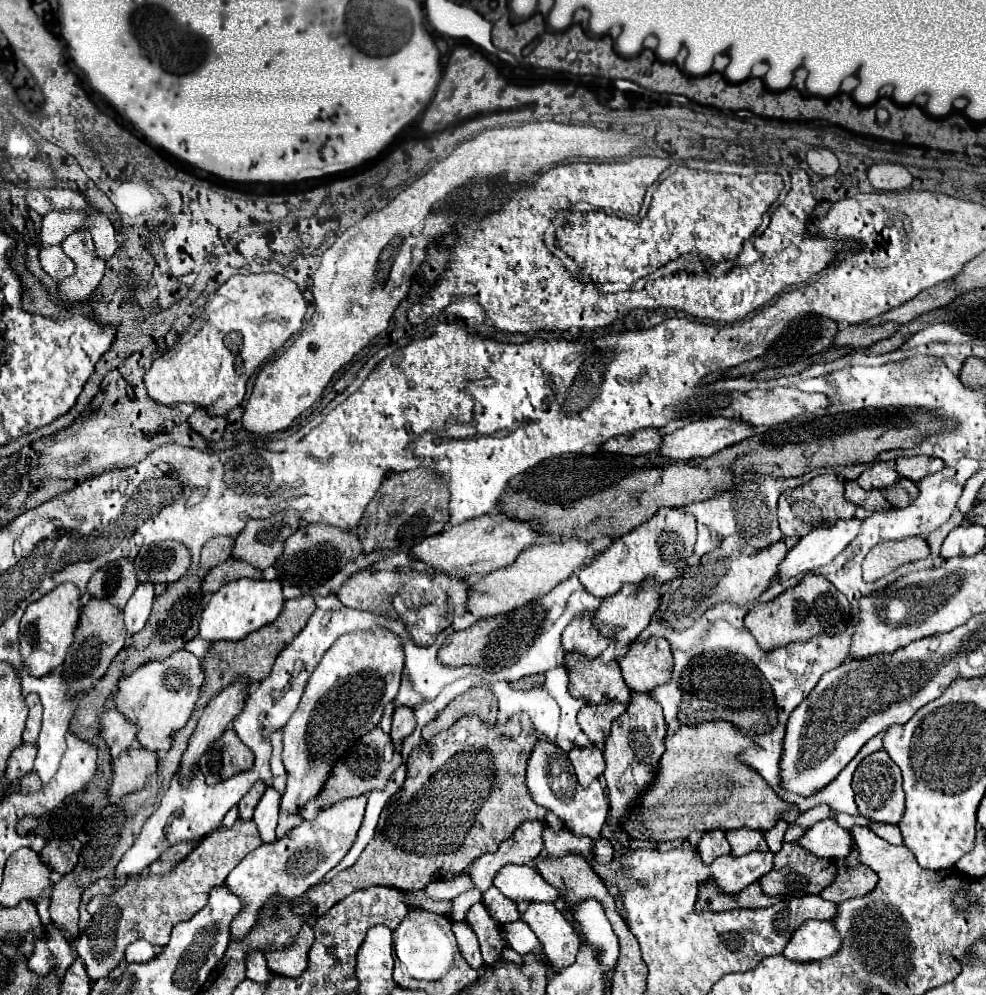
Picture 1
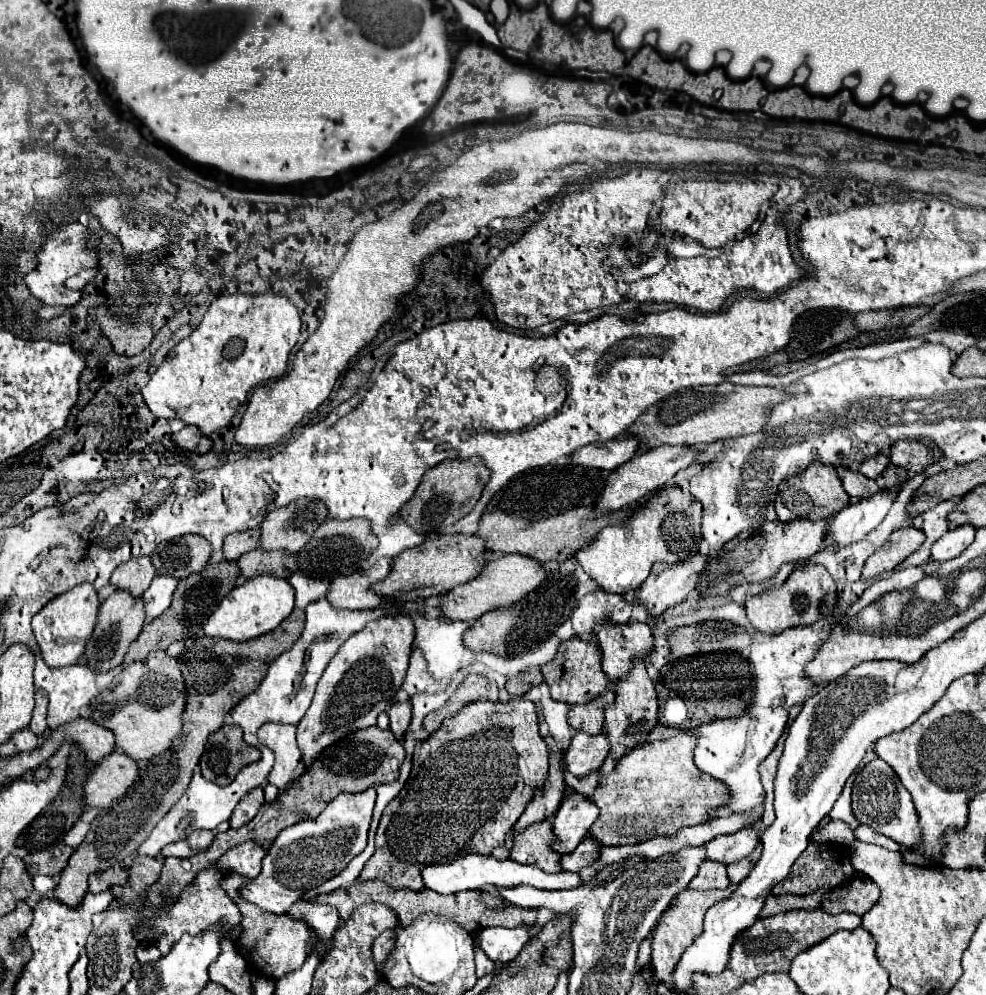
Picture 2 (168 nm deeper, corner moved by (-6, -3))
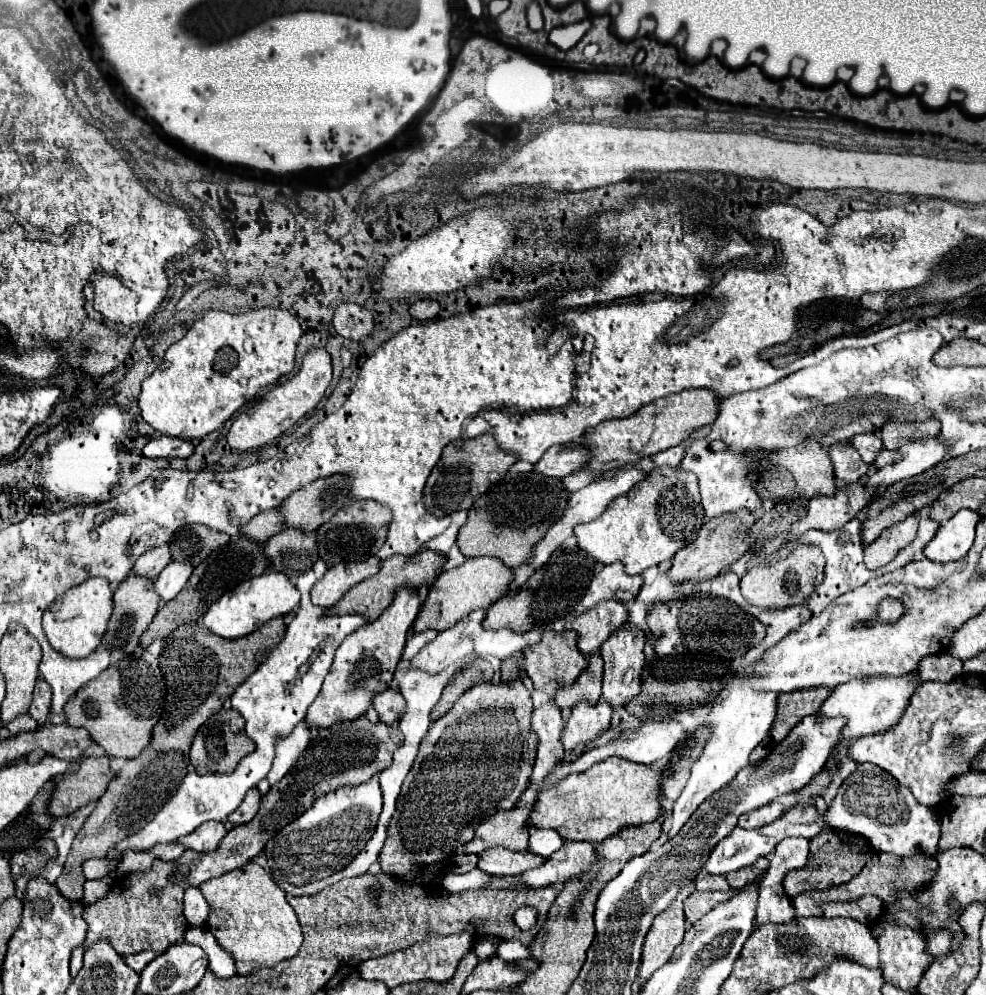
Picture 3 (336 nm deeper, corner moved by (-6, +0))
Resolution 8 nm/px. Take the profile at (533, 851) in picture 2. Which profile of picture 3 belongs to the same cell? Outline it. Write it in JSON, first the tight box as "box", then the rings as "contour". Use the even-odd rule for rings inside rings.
{"box":[466,806,530,854],"contour":[[[514,806],[514,810],[498,810],[498,814],[484,818],[474,830],[474,838],[466,842],[466,854],[480,854],[488,848],[502,846],[514,852],[522,852],[528,846],[528,828],[526,818],[530,816],[528,808]]]}

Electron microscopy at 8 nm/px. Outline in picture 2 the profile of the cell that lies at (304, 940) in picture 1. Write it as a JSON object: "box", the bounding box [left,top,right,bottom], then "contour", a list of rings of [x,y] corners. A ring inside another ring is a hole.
{"box":[222,875,312,979],"contour":[[[228,875],[224,881],[222,881],[222,887],[224,891],[236,901],[240,913],[242,913],[242,929],[244,929],[244,935],[242,939],[238,941],[238,949],[240,953],[248,953],[250,957],[250,967],[256,969],[258,973],[270,977],[270,979],[278,979],[278,977],[284,977],[286,973],[292,973],[296,969],[300,969],[308,957],[308,951],[310,951],[310,943],[312,943],[312,929],[304,923],[304,921],[294,921],[290,919],[286,913],[284,915],[276,915],[276,913],[270,913],[270,911],[262,911],[260,907],[256,905],[250,905],[246,901],[242,901],[238,897],[238,889],[248,883],[246,877],[242,875]]]}

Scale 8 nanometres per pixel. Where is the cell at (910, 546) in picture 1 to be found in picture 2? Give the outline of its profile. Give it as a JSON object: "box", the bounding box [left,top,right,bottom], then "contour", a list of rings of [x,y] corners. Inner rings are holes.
{"box":[862,527,926,579],"contour":[[[914,527],[894,531],[890,539],[884,543],[884,547],[880,547],[868,557],[862,571],[862,579],[874,579],[880,573],[896,569],[908,555],[912,555],[922,547],[924,539],[926,539],[924,533]]]}

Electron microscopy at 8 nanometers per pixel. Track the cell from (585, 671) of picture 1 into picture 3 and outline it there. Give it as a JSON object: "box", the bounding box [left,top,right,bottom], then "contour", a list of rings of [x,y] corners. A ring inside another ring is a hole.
{"box":[524,628,586,696],"contour":[[[546,628],[542,632],[542,640],[538,644],[524,648],[524,670],[536,690],[544,692],[546,696],[554,696],[556,690],[568,688],[574,684],[574,680],[586,668],[586,658],[578,652],[576,640],[578,640],[578,634],[574,630],[556,632],[552,628]]]}

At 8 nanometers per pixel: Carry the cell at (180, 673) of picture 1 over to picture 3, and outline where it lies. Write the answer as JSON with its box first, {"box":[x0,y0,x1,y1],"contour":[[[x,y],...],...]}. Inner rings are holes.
{"box":[64,650,166,758],"contour":[[[148,650],[124,656],[116,664],[108,666],[94,682],[88,682],[78,690],[74,700],[64,708],[66,724],[86,728],[90,738],[106,750],[108,756],[136,758],[148,744],[152,728],[164,708],[166,686],[158,668],[158,658]]]}

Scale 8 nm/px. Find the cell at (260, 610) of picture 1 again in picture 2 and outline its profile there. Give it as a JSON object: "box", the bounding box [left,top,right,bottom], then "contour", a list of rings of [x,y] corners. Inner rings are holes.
{"box":[204,575,294,641],"contour":[[[260,575],[254,579],[246,579],[236,585],[218,605],[218,609],[208,617],[204,625],[204,633],[208,637],[232,639],[232,641],[248,641],[268,631],[274,631],[294,609],[294,589],[286,579],[276,579],[268,575]]]}

